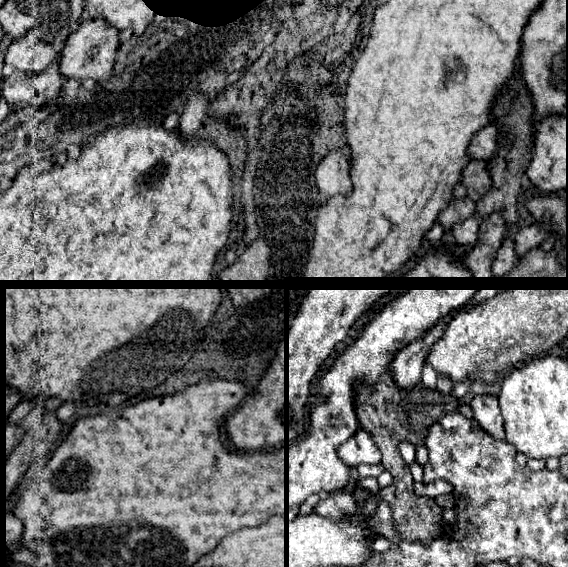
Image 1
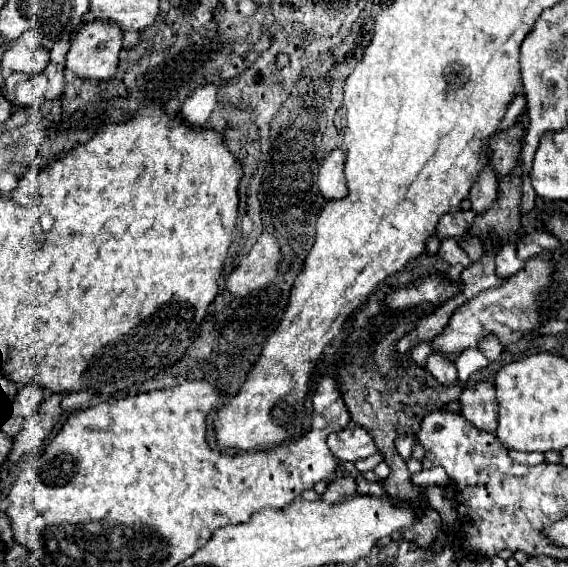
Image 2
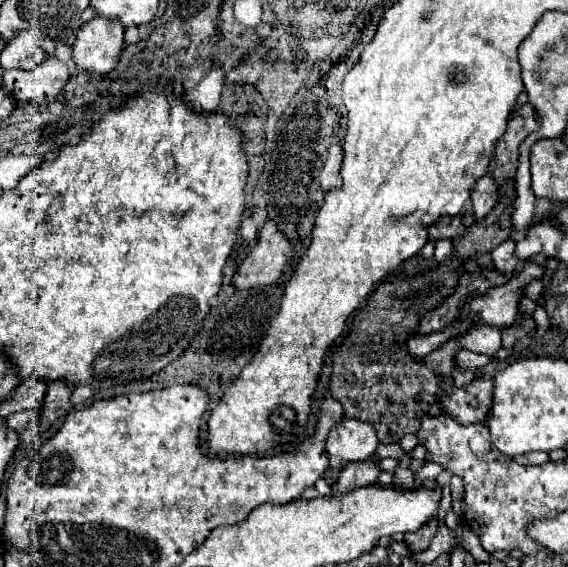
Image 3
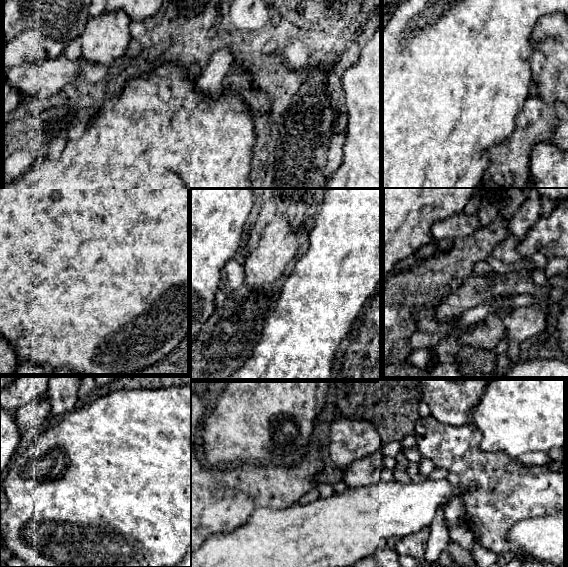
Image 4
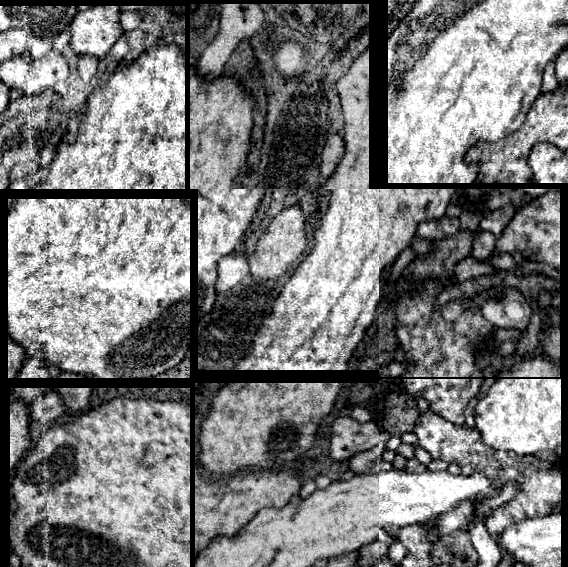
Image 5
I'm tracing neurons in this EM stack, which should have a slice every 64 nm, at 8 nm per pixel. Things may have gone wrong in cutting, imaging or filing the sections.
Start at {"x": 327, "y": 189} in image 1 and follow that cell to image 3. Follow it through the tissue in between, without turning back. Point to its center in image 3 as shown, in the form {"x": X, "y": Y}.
{"x": 330, "y": 175}

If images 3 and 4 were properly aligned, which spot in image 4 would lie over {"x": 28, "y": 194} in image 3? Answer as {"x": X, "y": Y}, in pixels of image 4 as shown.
{"x": 25, "y": 189}

